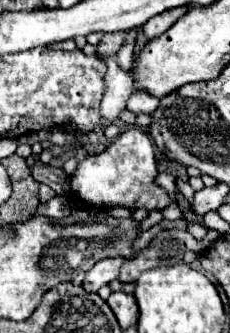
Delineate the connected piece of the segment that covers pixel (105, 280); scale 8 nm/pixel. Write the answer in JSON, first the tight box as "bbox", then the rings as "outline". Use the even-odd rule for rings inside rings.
{"bbox":[83,258,123,292],"outline":[[[107,258],[107,260],[97,262],[97,264],[87,272],[85,282],[83,282],[83,288],[89,290],[89,292],[97,292],[101,286],[117,280],[121,264],[123,264],[121,258]]]}

